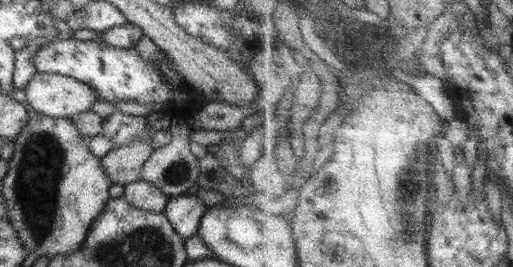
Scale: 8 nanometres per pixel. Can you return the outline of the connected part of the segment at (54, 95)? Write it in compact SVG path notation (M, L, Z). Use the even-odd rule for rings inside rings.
M37 73L25 85L26 94L22 100L27 106L31 106L41 114L57 117L71 118L75 115L91 111L91 107L97 102L98 97L88 84L82 83L73 77L56 75L55 73Z

